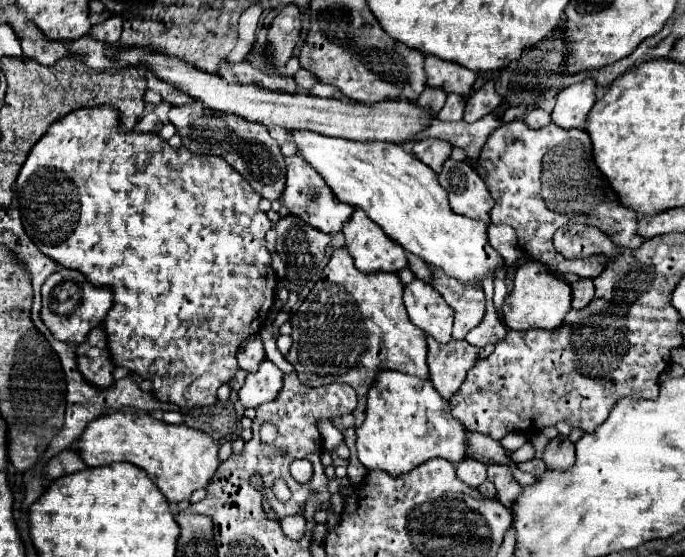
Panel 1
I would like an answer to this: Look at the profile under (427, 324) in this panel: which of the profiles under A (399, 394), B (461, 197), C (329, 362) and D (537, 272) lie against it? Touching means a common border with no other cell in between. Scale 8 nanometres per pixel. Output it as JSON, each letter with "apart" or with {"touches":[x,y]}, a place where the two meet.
{"A":"apart","B":"apart","C":{"touches":[408,314]},"D":"apart"}

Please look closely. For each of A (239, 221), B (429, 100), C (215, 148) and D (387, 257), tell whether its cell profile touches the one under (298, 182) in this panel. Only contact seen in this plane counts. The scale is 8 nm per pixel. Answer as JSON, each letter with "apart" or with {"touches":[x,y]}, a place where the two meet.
{"A":"apart","B":"apart","C":{"touches":[285,178]},"D":{"touches":[348,220]}}

